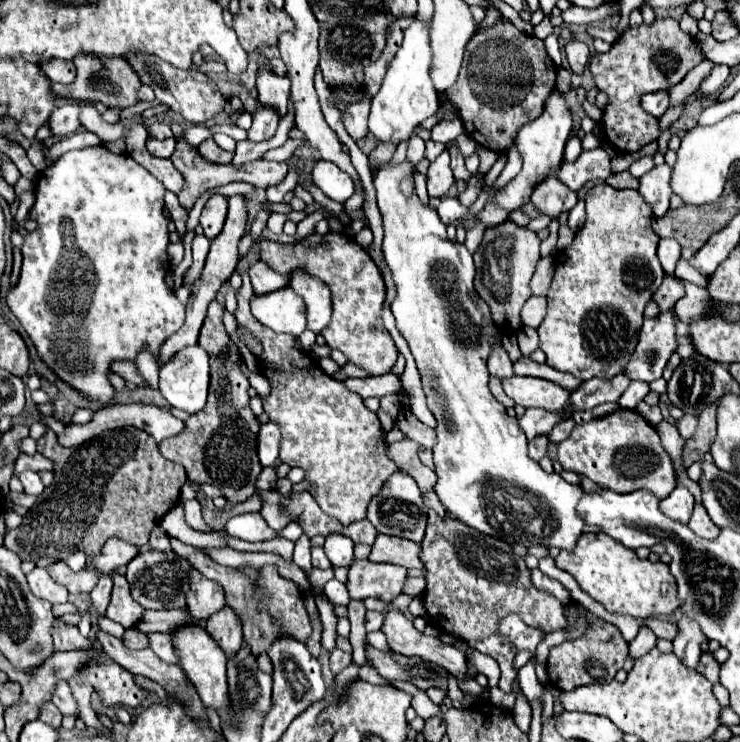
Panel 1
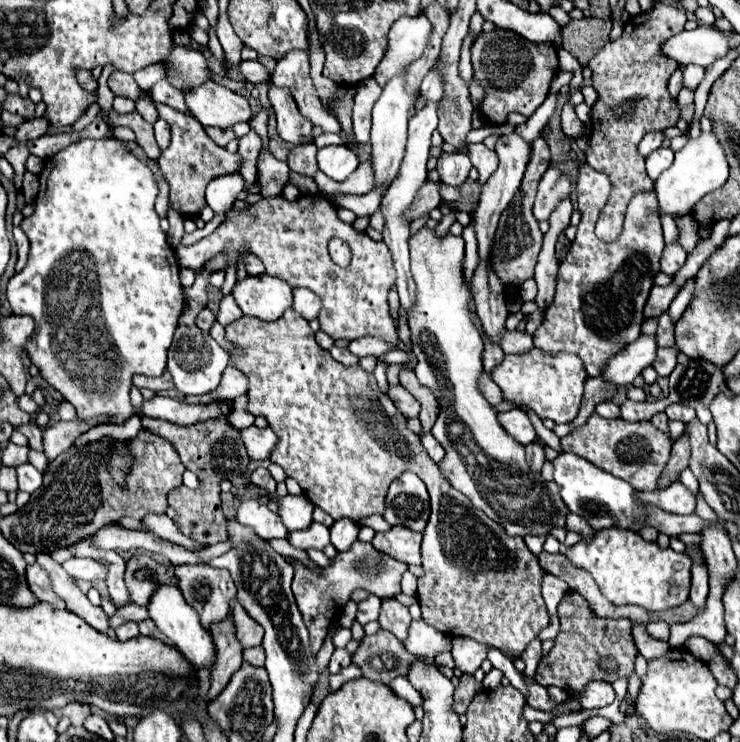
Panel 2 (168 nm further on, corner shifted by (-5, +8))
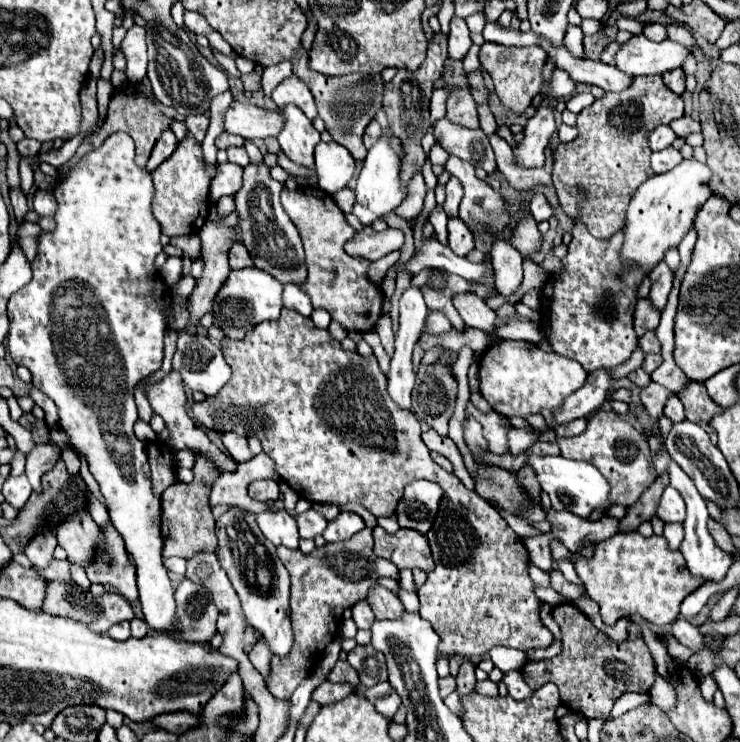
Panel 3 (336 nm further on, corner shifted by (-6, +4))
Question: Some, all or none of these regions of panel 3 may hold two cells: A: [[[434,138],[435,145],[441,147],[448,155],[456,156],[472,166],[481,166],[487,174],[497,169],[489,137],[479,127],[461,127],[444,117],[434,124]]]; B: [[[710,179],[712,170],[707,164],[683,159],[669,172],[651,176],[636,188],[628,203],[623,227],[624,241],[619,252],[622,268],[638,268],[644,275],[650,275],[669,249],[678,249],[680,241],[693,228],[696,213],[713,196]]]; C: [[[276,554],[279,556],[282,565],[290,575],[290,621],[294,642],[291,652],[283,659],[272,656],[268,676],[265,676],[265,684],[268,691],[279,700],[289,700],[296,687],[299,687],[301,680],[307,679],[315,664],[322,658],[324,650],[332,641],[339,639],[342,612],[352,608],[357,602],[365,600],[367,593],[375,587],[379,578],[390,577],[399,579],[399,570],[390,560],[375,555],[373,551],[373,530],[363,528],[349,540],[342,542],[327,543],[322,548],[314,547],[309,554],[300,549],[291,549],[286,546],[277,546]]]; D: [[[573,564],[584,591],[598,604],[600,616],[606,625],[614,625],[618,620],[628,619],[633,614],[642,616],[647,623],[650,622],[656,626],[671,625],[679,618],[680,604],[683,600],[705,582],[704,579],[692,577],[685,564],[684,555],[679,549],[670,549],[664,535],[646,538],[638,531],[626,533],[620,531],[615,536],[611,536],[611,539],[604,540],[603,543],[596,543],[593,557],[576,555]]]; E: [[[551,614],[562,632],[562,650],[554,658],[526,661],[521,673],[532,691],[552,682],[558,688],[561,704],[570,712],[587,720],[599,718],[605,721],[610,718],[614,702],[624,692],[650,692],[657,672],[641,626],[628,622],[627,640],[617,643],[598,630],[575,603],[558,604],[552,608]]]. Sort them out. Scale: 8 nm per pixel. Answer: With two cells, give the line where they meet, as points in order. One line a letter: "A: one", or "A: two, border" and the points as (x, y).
A: one
B: one
C: one
D: one
E: one

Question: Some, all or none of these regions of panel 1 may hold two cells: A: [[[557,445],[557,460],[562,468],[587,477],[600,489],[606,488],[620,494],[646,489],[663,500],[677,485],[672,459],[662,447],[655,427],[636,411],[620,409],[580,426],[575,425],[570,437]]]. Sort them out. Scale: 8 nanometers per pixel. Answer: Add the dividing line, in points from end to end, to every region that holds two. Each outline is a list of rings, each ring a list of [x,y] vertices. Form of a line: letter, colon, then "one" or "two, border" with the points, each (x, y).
A: one

